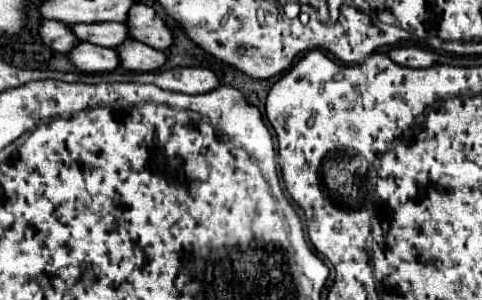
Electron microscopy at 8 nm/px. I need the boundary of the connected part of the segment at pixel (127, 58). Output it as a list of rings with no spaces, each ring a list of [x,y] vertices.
[[[125,41],[119,49],[117,49],[119,57],[121,57],[121,67],[129,69],[129,71],[157,71],[165,65],[167,55],[163,51],[157,51],[141,41]]]

